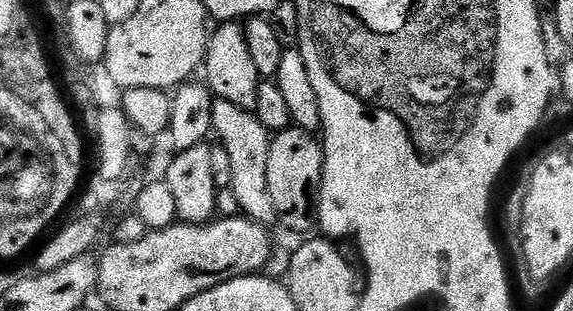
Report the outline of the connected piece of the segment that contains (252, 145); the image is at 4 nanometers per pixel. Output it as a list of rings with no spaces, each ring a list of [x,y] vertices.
[[[214,98],[213,130],[219,146],[227,149],[231,161],[231,185],[228,190],[235,202],[241,206],[240,214],[257,223],[272,224],[277,217],[275,201],[271,201],[271,189],[267,189],[267,153],[271,142],[271,132],[257,119],[253,111],[239,109],[231,101]]]

